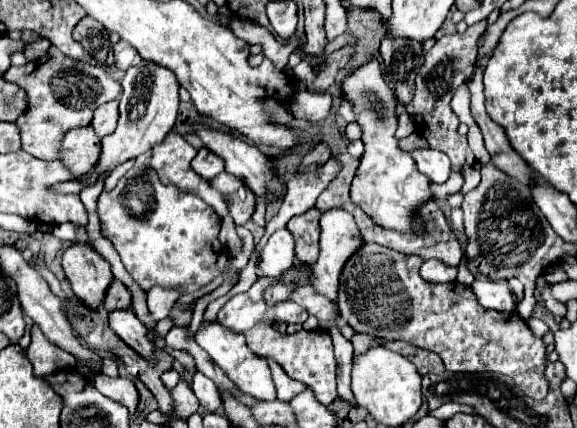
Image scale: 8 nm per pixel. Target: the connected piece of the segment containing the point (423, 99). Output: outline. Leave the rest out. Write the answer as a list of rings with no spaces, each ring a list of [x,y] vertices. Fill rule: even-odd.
[[[481,21],[467,27],[465,33],[439,37],[433,49],[425,53],[425,63],[417,75],[417,89],[413,101],[407,105],[407,113],[413,117],[417,133],[429,141],[431,149],[443,151],[451,159],[451,169],[459,173],[475,165],[475,155],[467,145],[467,139],[457,133],[459,119],[451,111],[449,101],[457,91],[457,87],[461,87],[471,77],[477,61],[477,39],[485,29],[487,29],[487,21]]]

